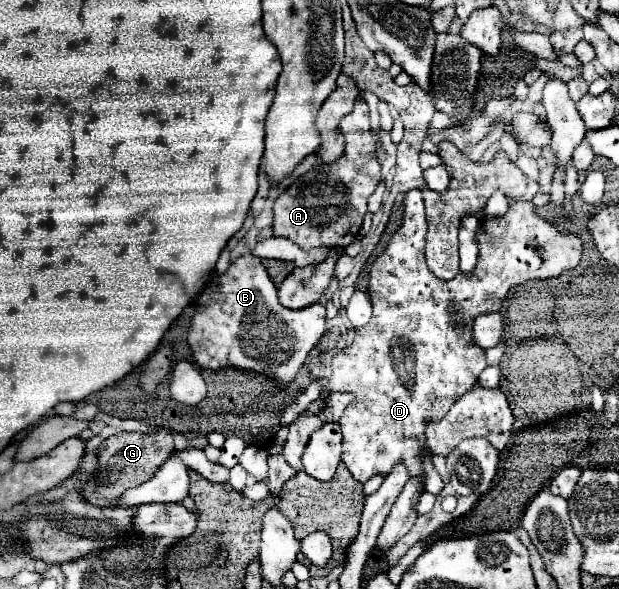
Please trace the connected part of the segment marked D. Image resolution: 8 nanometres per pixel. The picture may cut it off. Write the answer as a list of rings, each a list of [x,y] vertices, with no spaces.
[[[409,190],[405,194],[405,214],[403,214],[403,224],[401,228],[397,230],[397,234],[391,238],[391,242],[387,244],[385,252],[373,262],[371,266],[371,274],[369,274],[369,298],[371,298],[371,304],[373,304],[373,316],[371,316],[371,322],[365,324],[363,328],[359,328],[355,332],[355,338],[353,342],[341,350],[339,354],[333,356],[333,374],[331,378],[327,379],[327,384],[321,384],[321,389],[324,387],[330,392],[353,392],[355,394],[355,400],[345,408],[341,420],[339,420],[339,426],[341,426],[341,432],[343,432],[343,462],[347,464],[349,472],[353,472],[355,480],[359,482],[367,482],[373,474],[389,474],[391,468],[397,464],[397,462],[405,462],[407,470],[411,476],[417,476],[417,478],[423,478],[425,476],[425,470],[419,462],[419,454],[421,450],[425,448],[425,426],[429,422],[435,422],[435,420],[441,420],[441,416],[445,416],[449,412],[449,408],[453,406],[453,402],[463,396],[465,392],[469,392],[475,382],[477,382],[477,376],[481,374],[481,370],[487,366],[485,364],[485,350],[475,346],[473,344],[473,338],[471,338],[471,320],[475,320],[479,314],[485,314],[485,312],[499,312],[501,310],[501,304],[507,296],[507,292],[513,288],[513,286],[519,286],[519,284],[525,284],[525,282],[533,282],[533,280],[547,280],[547,278],[555,278],[559,276],[561,272],[575,268],[581,260],[581,248],[583,248],[583,242],[579,236],[559,228],[559,226],[553,226],[549,224],[547,220],[543,220],[541,216],[535,214],[535,206],[531,202],[511,202],[509,210],[505,212],[505,216],[497,218],[497,220],[483,220],[481,222],[481,228],[477,232],[477,242],[479,242],[479,262],[475,266],[475,272],[471,274],[457,274],[453,280],[441,280],[437,278],[425,264],[425,230],[427,230],[427,224],[425,224],[425,210],[423,210],[423,196],[419,190]]]

